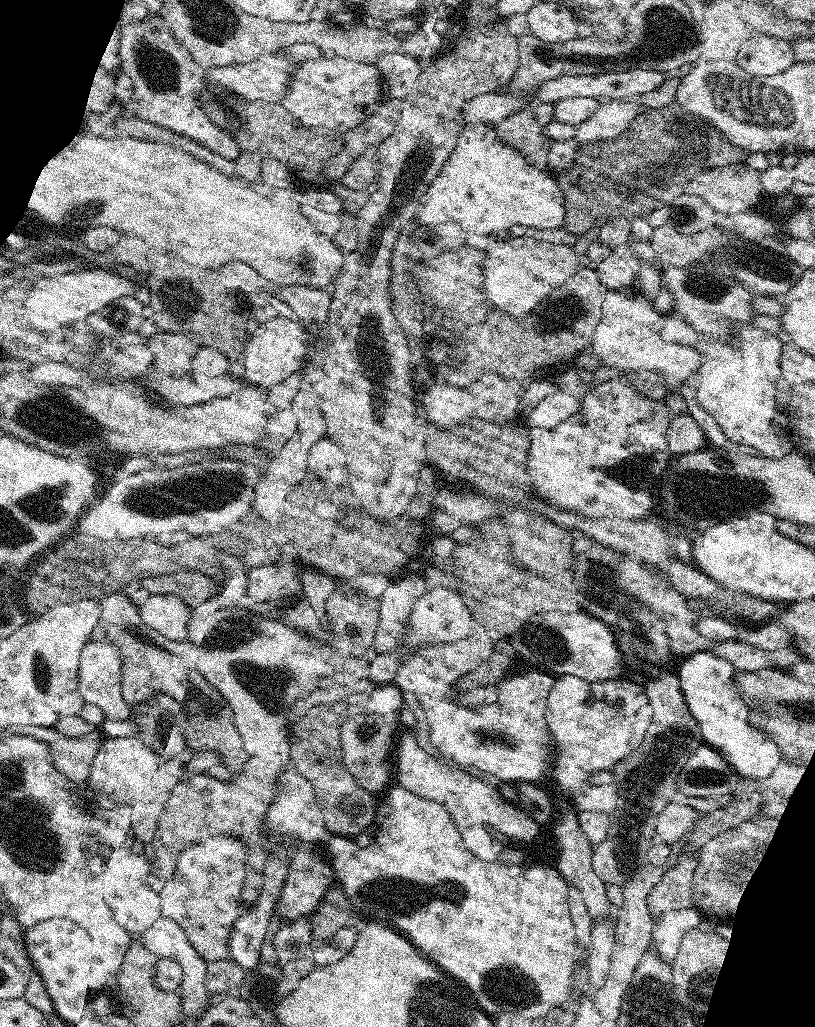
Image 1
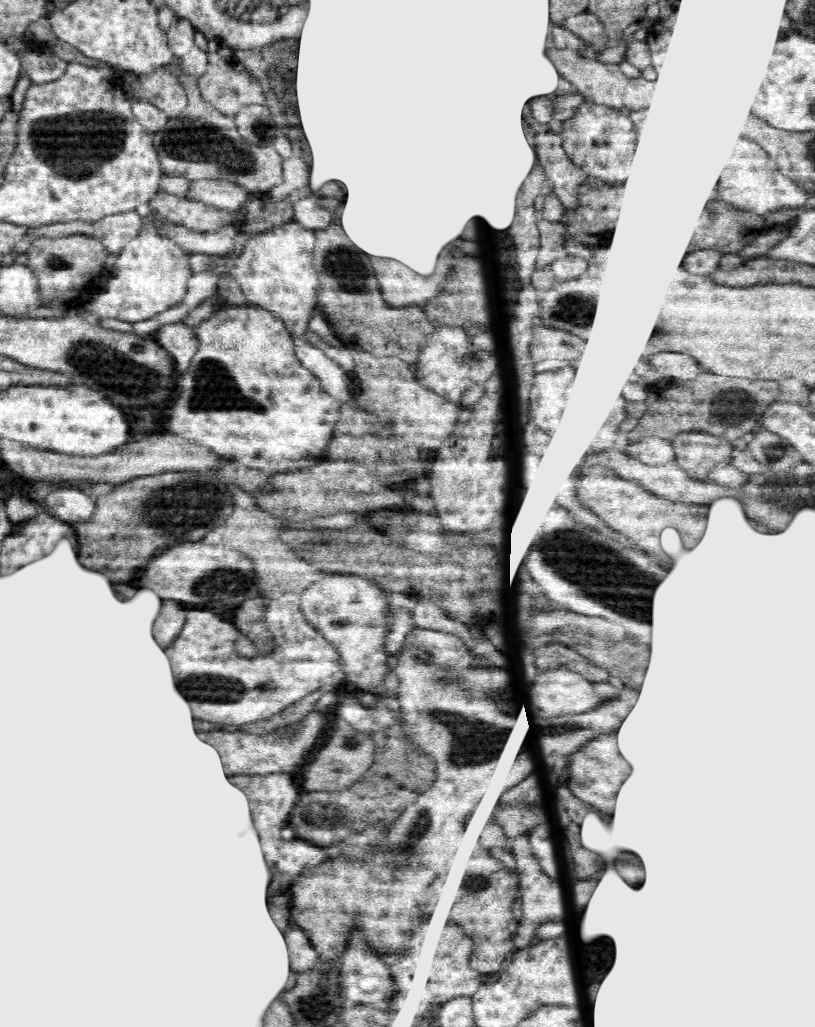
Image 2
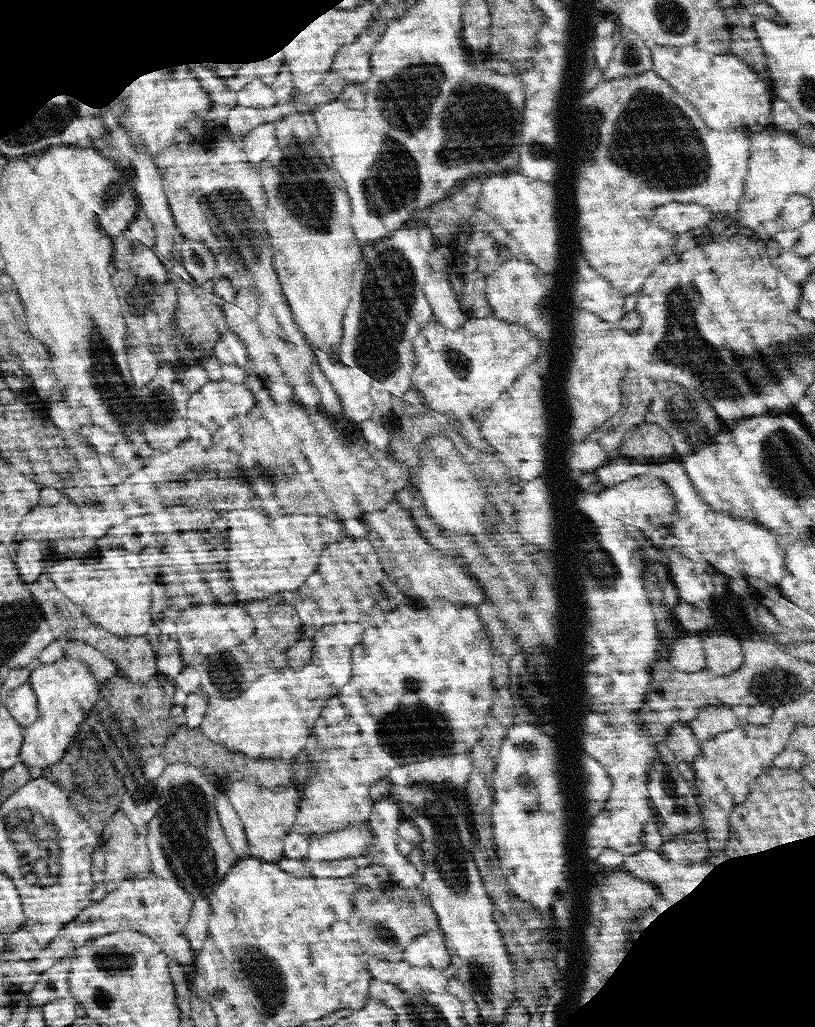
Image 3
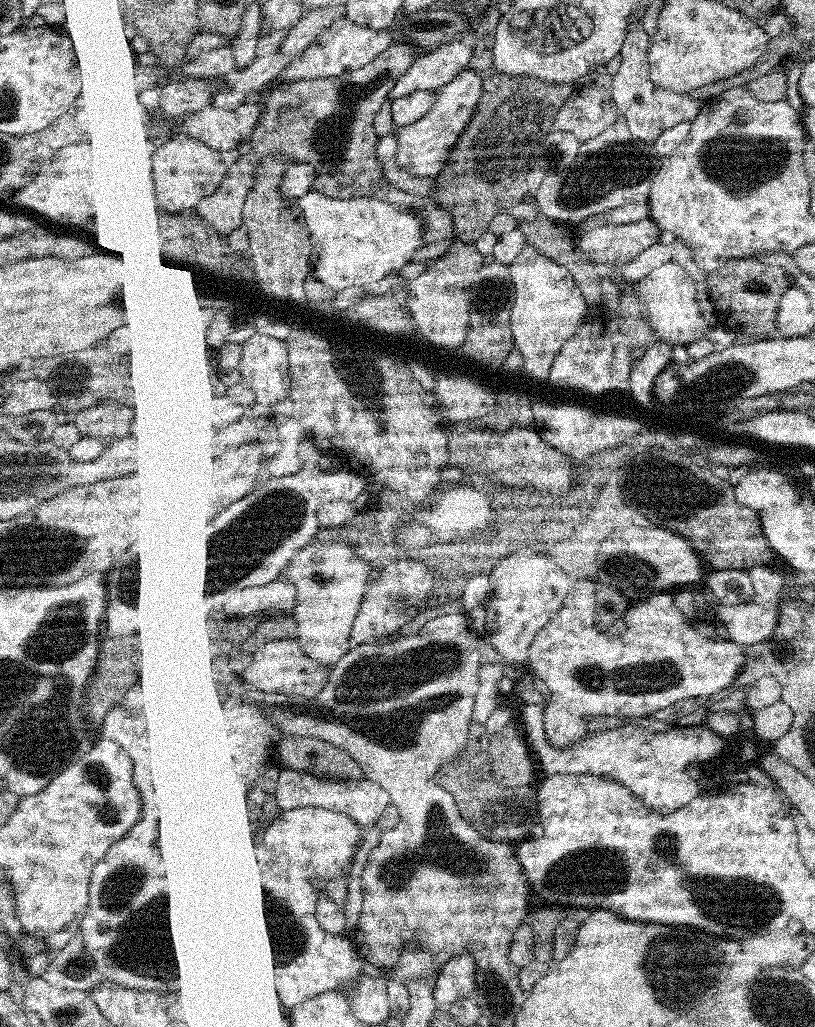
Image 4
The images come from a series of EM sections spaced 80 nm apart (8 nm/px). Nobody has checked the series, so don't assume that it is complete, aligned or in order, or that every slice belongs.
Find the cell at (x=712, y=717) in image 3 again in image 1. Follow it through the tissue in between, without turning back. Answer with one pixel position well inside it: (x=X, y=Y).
(x=678, y=821)

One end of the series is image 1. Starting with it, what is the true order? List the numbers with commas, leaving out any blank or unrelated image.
1, 2, 4, 3

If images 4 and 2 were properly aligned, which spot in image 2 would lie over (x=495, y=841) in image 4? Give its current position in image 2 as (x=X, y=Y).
(x=338, y=845)

